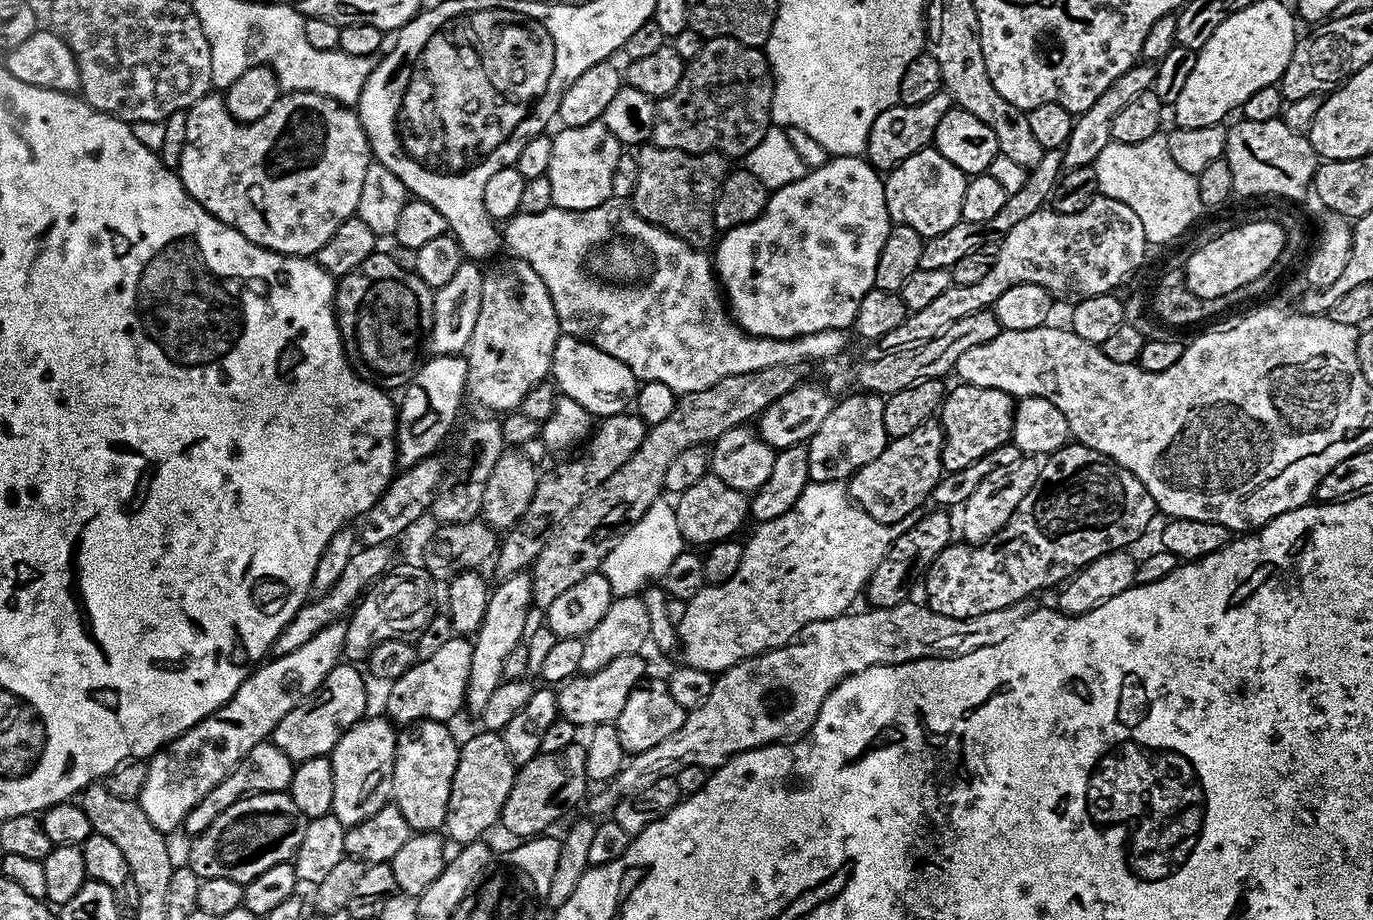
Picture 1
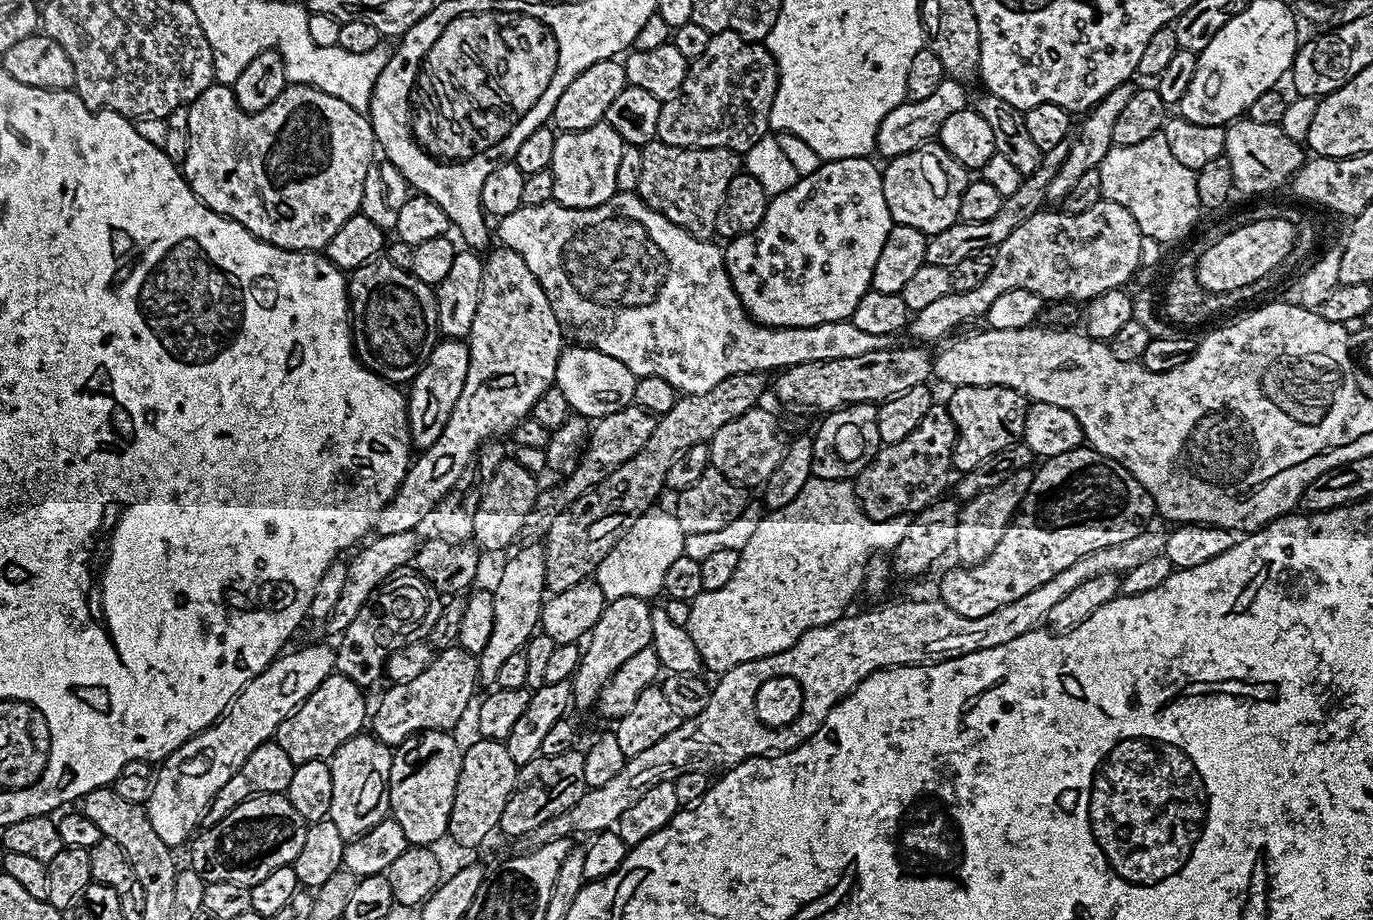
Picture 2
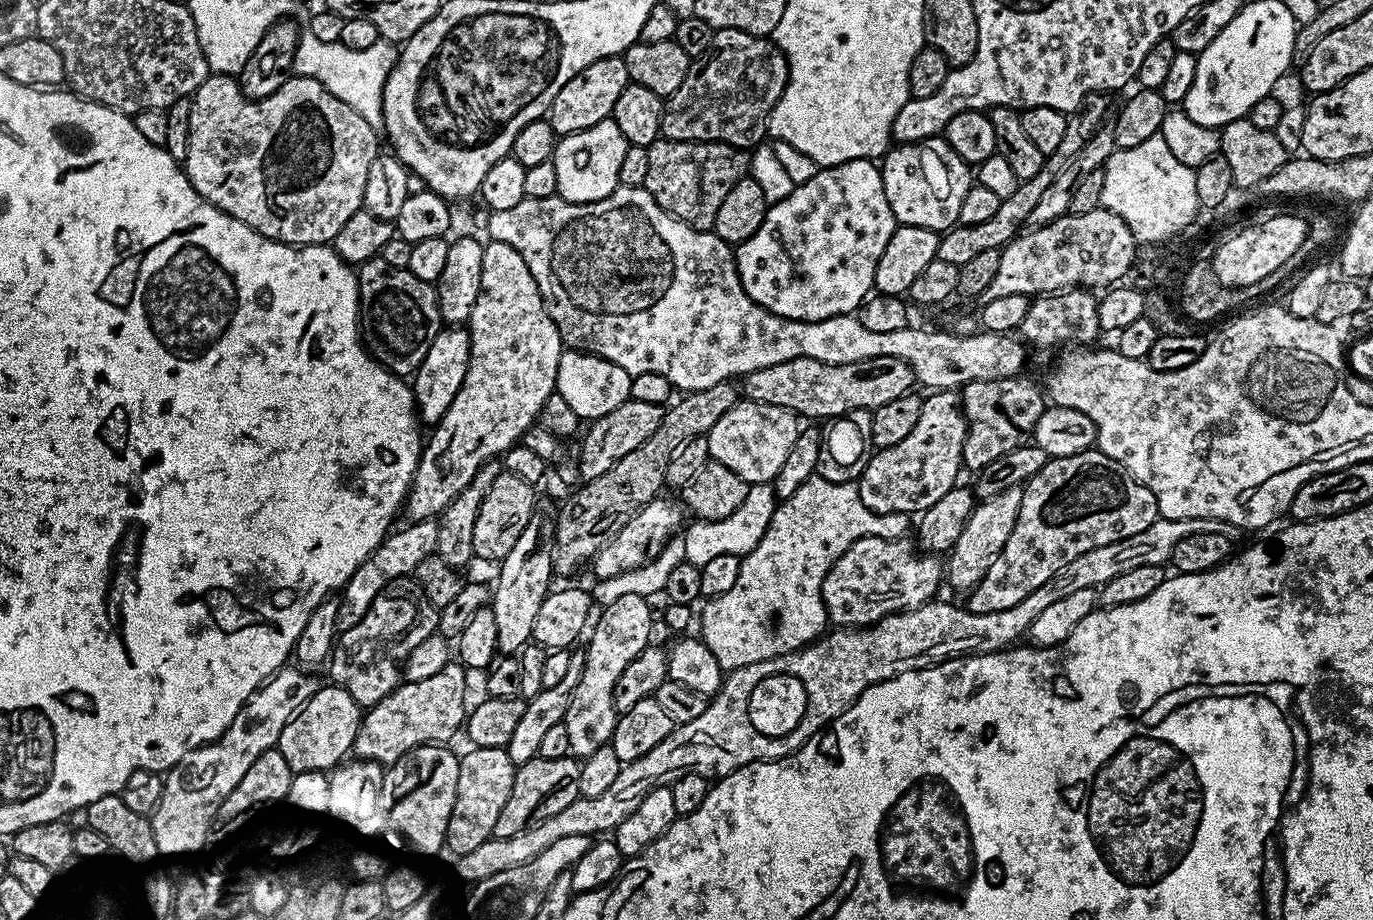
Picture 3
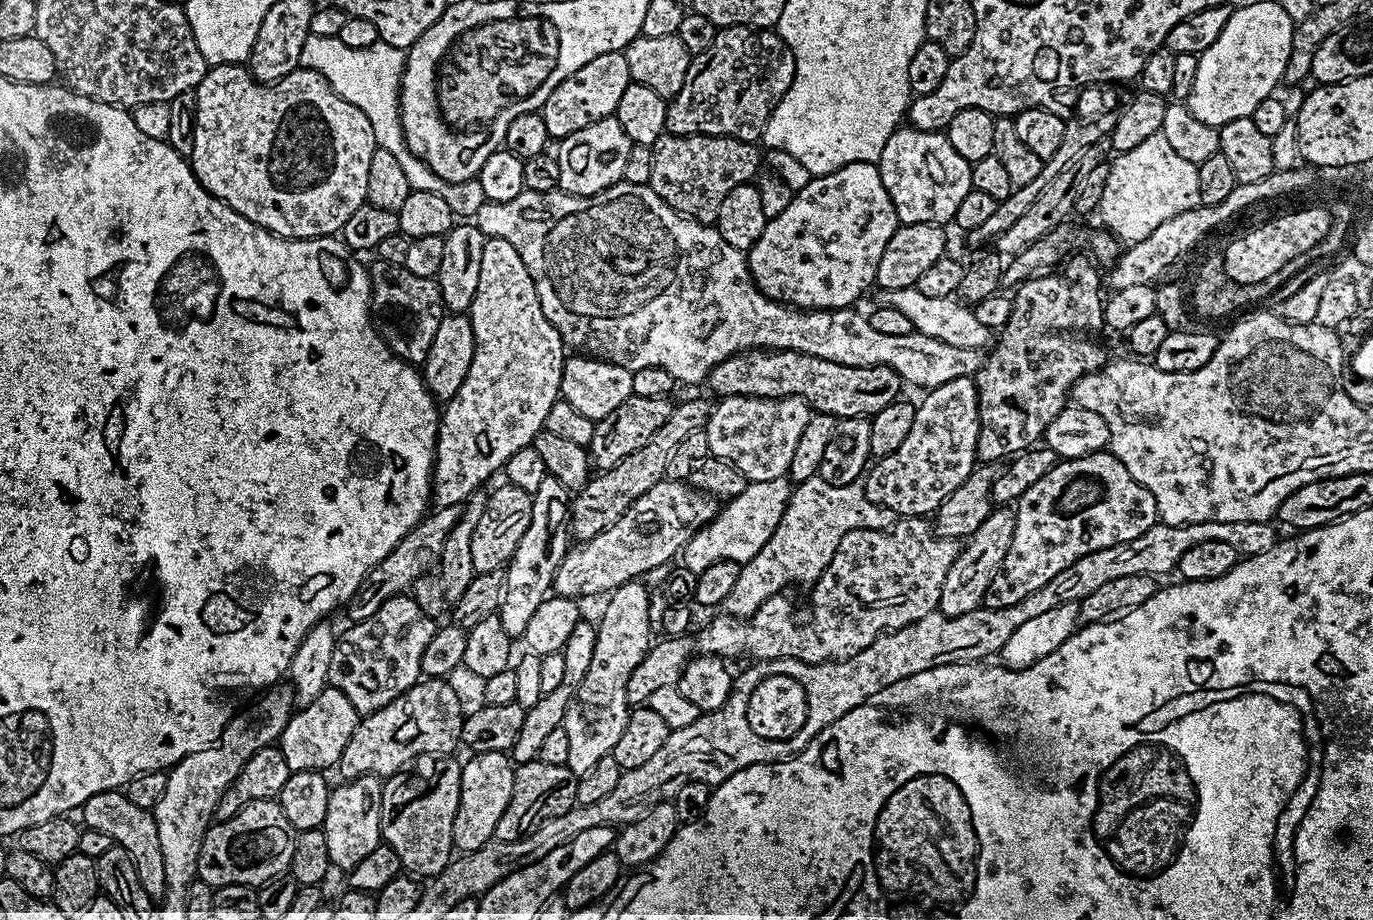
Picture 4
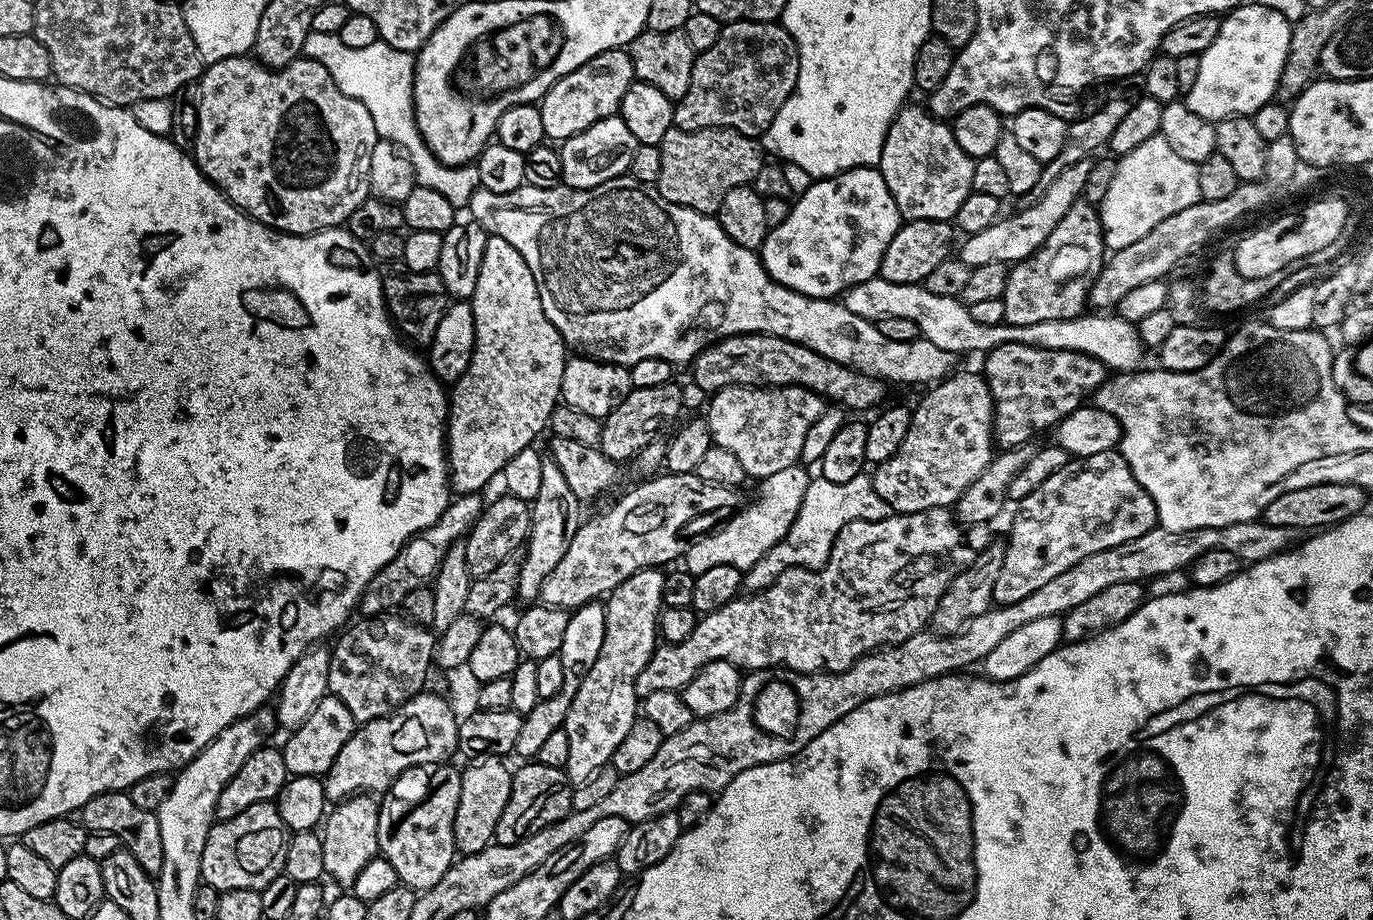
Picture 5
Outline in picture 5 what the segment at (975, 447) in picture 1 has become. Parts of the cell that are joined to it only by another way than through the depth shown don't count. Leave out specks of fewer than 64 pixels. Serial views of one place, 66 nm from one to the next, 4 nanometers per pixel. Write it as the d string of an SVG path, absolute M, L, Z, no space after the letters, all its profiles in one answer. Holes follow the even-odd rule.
M1002 344L993 348L983 357L982 375L992 395L992 434L995 443L1001 449L1017 448L1020 444L1035 441L1039 432L1055 429L1071 414L1075 408L1081 407L1084 400L1093 395L1096 389L1109 379L1109 369L1100 360L1081 352L1058 350L1057 348L1036 348L1033 345Z

